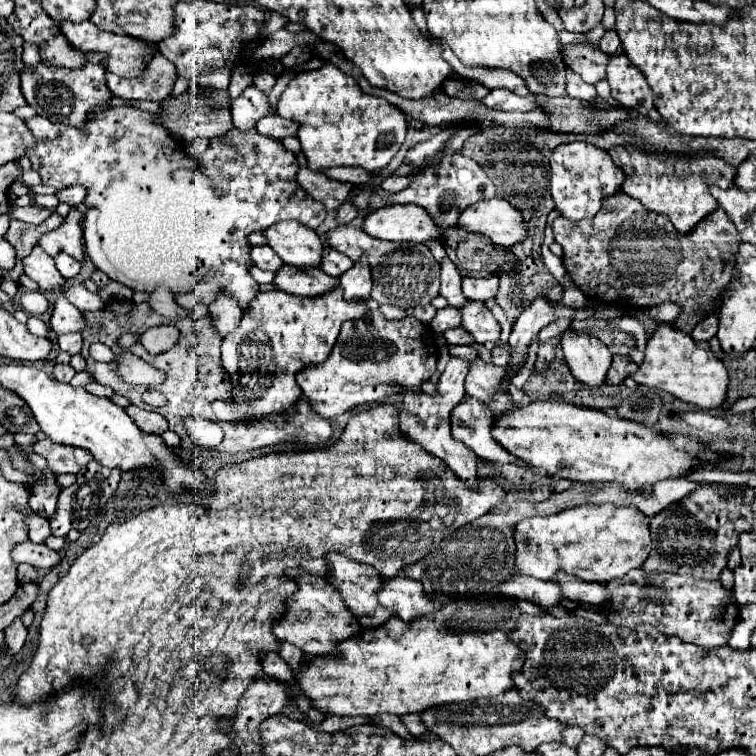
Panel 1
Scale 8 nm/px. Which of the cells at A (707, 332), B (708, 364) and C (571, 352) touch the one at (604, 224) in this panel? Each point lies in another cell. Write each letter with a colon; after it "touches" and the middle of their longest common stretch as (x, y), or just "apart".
A: touches (701, 320)
B: touches (678, 330)
C: apart

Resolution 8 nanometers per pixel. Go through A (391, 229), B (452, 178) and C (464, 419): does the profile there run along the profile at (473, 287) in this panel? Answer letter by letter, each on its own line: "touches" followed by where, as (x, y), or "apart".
A: apart
B: apart
C: apart

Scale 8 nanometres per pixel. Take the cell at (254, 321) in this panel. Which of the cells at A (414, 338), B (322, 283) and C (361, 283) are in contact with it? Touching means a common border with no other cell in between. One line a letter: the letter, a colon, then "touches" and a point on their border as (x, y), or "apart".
A: touches (328, 354)
B: touches (305, 296)
C: touches (348, 299)

